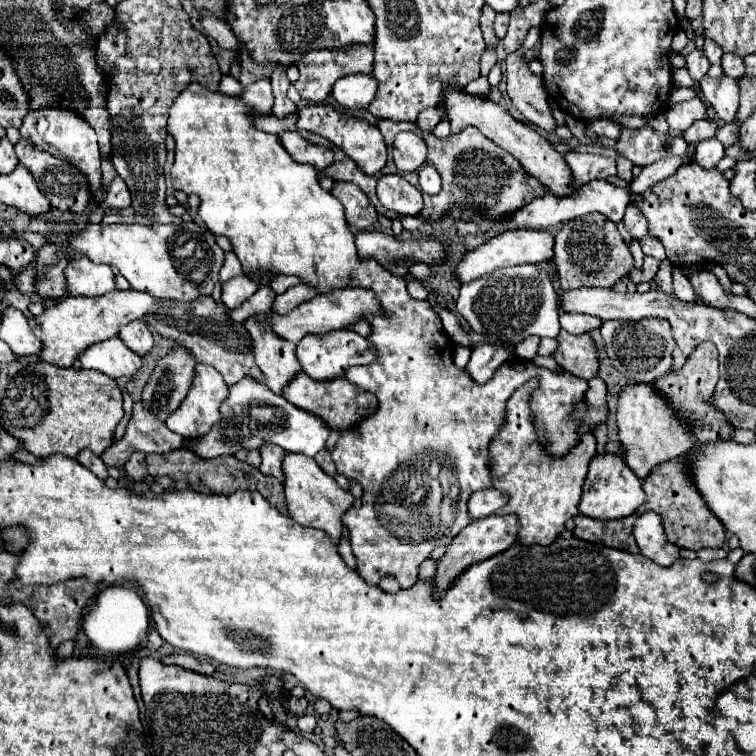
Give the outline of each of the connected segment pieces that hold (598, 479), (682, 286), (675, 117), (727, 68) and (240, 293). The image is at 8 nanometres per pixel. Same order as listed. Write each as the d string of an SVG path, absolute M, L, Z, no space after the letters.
M614 453L594 455L590 461L590 471L586 475L580 499L580 513L592 519L622 519L632 515L646 501L646 493L642 489L642 481L638 481L636 473L628 469L624 459Z
M674 267L674 295L678 297L678 299L684 299L684 301L694 301L694 303L700 303L702 299L700 299L700 295L696 295L694 293L694 287L690 285L690 281Z
M694 97L690 101L682 101L682 103L668 106L663 114L671 129L684 131L696 119L706 119L708 111L706 111L706 105L702 103L702 99Z
M724 53L722 55L722 69L728 77L740 79L744 75L744 63L742 57L736 57L736 53Z
M238 275L238 277L232 277L228 281L222 283L222 303L228 307L228 309L236 309L240 307L254 291L258 289L258 285L248 279L246 275Z

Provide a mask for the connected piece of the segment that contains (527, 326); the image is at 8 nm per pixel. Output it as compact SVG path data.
M522 265L498 269L488 277L480 277L480 281L472 281L472 285L460 287L456 311L468 321L474 333L490 335L492 343L512 349L528 335L558 337L560 307L556 305L556 297L558 293L554 291L554 283L548 281L536 265Z

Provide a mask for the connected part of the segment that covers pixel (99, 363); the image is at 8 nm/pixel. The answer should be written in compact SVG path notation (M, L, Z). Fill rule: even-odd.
M118 337L100 341L100 343L88 347L78 357L78 361L80 361L82 369L94 369L112 379L130 377L142 367L140 355L132 353Z

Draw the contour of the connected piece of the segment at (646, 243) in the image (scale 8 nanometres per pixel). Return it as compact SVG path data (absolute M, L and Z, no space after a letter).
M644 235L644 237L640 239L640 247L642 247L644 255L650 255L650 257L654 257L654 259L658 259L658 261L666 259L666 253L664 253L662 243L656 241L656 237L652 237L652 235Z

